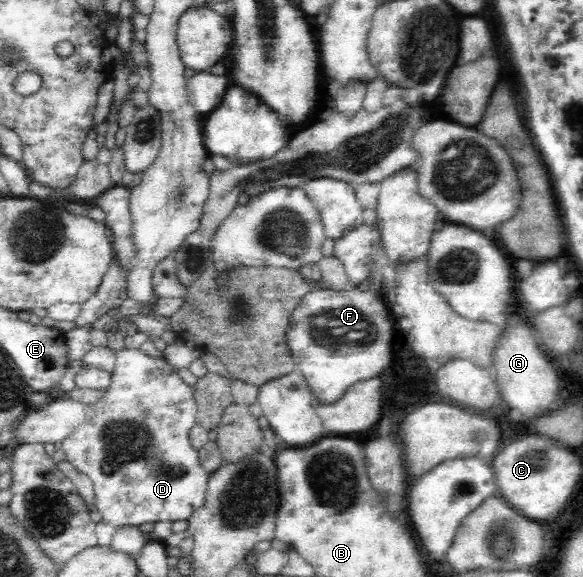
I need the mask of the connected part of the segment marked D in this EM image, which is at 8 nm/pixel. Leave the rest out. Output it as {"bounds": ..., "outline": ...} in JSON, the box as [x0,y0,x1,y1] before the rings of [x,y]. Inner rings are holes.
{"bounds":[60,348,208,528],"outline":[[[123,348],[115,351],[115,366],[113,367],[111,384],[105,388],[102,397],[99,397],[91,404],[89,412],[85,415],[80,425],[66,438],[62,438],[60,449],[65,453],[65,459],[85,473],[93,484],[94,505],[97,507],[104,523],[109,523],[116,528],[130,525],[140,526],[142,523],[158,523],[158,521],[176,521],[190,517],[197,509],[200,509],[205,502],[207,492],[208,472],[201,466],[199,453],[193,448],[189,440],[190,429],[197,424],[197,407],[193,398],[191,385],[184,383],[176,375],[174,365],[167,359],[166,355],[152,357],[143,351],[134,348]]]}

